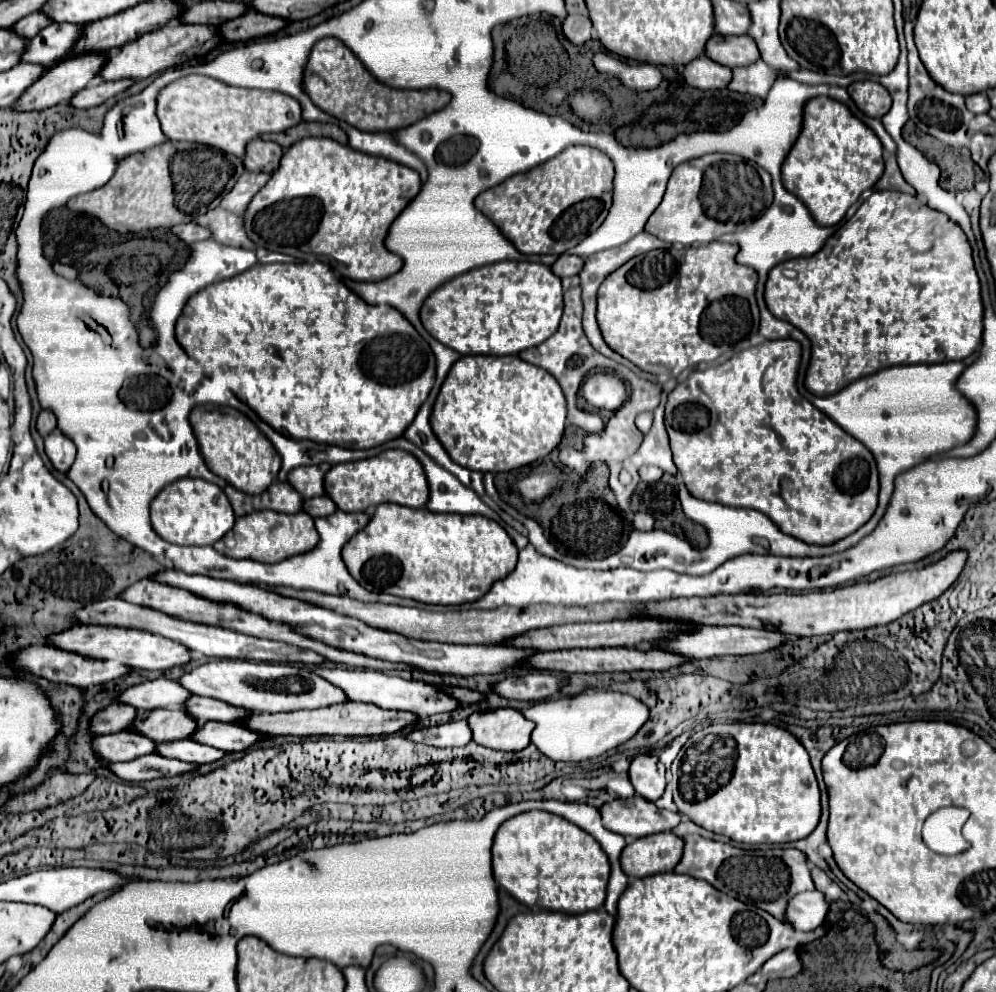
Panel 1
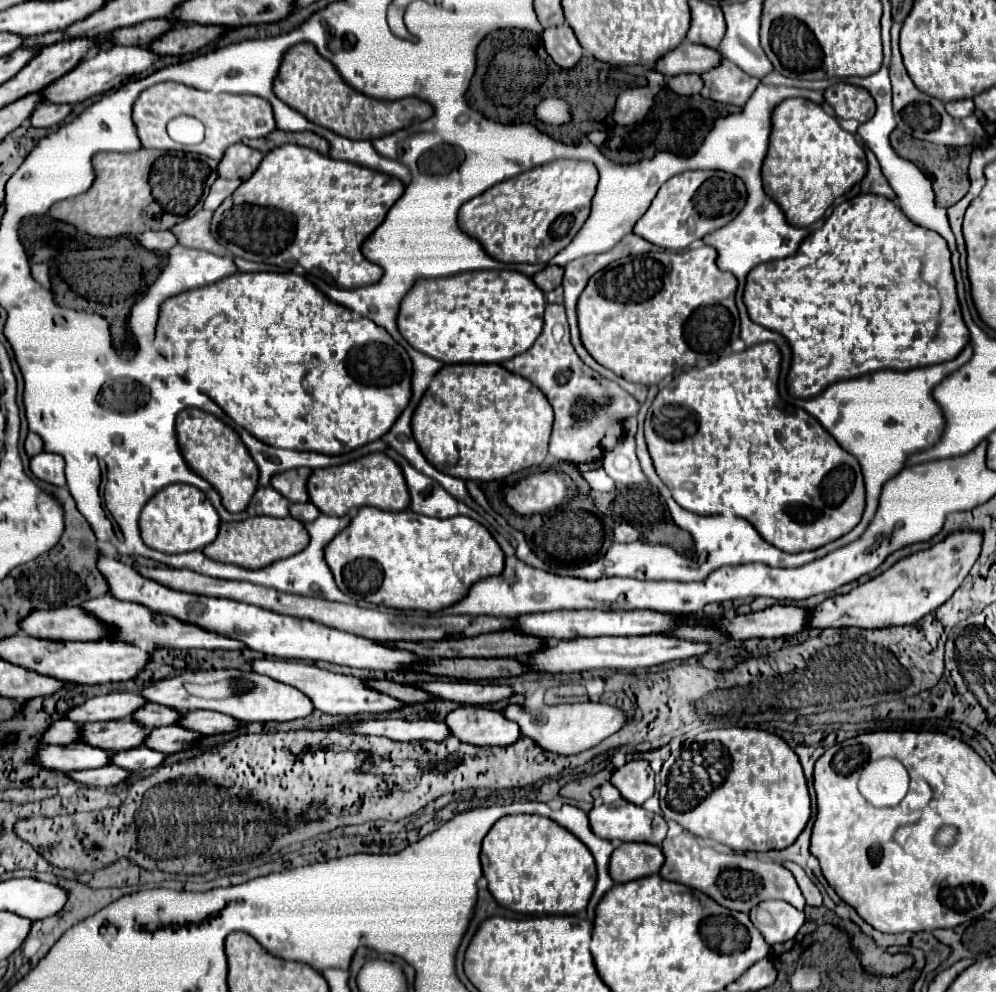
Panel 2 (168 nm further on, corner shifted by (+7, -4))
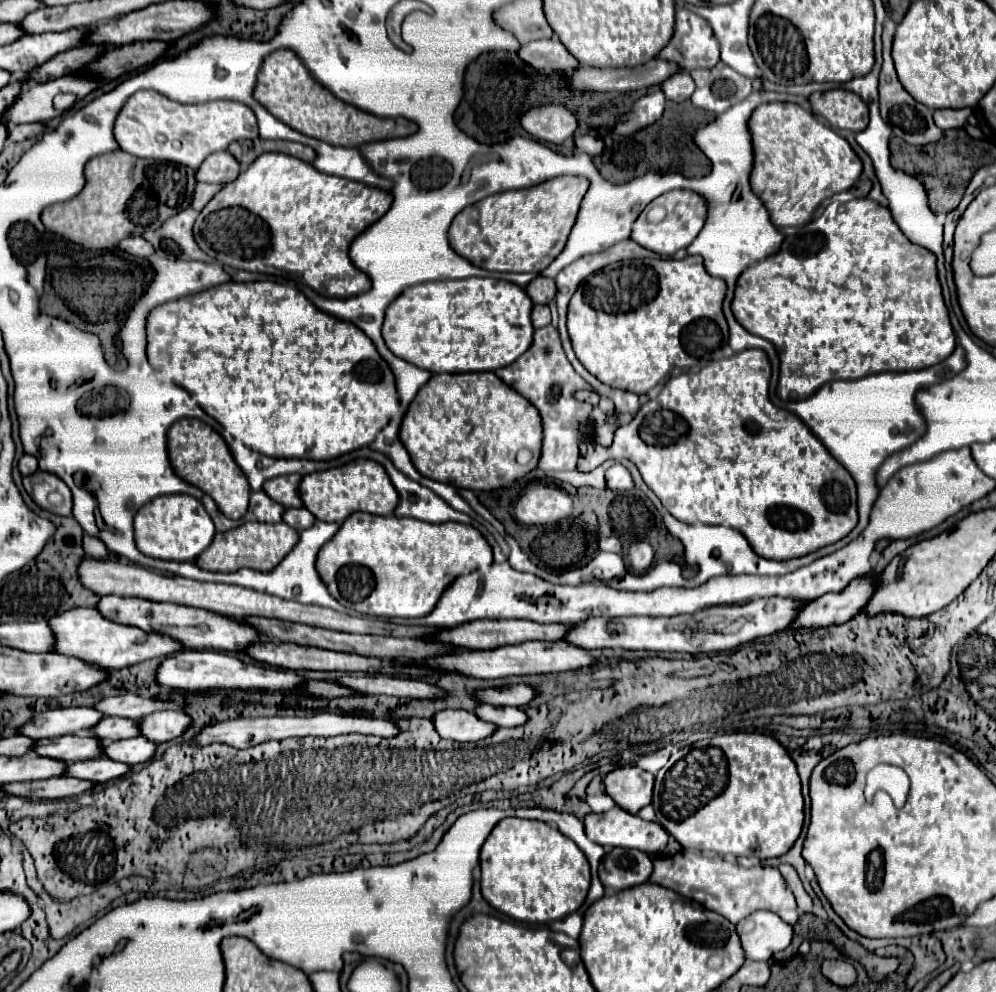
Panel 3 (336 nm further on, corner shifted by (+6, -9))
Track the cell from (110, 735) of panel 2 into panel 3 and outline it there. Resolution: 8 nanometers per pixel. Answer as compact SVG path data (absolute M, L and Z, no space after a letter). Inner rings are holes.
M59 736L59 738L45 738L37 740L33 752L39 756L59 758L65 762L79 762L103 756L103 744L99 738L83 738L83 736Z

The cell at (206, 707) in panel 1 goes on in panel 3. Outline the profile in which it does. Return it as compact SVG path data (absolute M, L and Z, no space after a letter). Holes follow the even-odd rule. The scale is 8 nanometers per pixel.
M107 716L103 722L99 722L99 726L95 726L95 734L103 738L103 742L113 742L113 740L141 736L141 730L139 730L139 720Z

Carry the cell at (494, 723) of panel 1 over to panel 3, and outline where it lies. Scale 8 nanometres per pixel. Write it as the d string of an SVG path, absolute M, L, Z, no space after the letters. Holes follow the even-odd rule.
M441 710L433 718L441 738L455 742L479 742L495 734L499 726L483 722L475 712L467 710Z

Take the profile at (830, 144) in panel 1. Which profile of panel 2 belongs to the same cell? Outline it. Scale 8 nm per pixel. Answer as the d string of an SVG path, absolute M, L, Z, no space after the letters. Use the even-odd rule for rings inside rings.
M800 97L782 101L774 107L770 145L766 159L762 163L762 183L766 195L772 197L782 207L782 213L790 225L808 227L822 219L826 209L834 203L834 199L848 193L856 183L862 181L864 175L866 175L864 149L852 133L844 131L838 125L838 119L834 115L828 115L820 105Z

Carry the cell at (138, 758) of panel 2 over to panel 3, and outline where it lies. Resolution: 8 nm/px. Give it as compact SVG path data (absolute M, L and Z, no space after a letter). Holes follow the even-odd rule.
M107 756L103 758L93 758L87 762L75 762L67 766L67 774L65 776L75 776L75 778L83 778L83 780L95 780L95 782L107 782L113 778L121 778L127 772L131 772L129 764L123 762L115 762Z

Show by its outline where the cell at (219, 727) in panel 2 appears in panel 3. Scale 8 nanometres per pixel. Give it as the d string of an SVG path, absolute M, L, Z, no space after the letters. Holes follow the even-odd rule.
M157 712L149 714L141 720L141 734L153 742L169 742L179 738L189 726L193 718L185 712Z

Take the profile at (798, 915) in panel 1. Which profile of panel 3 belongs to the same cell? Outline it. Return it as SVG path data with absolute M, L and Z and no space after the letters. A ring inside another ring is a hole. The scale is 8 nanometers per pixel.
M771 910L753 912L751 916L743 918L737 924L737 930L739 930L739 938L743 942L743 950L747 954L747 960L769 960L775 952L785 950L793 938L793 926L787 924L783 918L779 918L779 914L775 914Z

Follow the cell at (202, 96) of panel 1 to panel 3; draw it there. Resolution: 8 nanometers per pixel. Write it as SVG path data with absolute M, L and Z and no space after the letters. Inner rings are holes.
M143 90L135 92L127 100L123 110L119 112L119 118L115 120L115 140L119 142L121 150L139 158L173 160L195 168L199 168L209 154L227 150L231 142L241 138L259 138L257 118L247 104L229 100L215 100L205 104L179 104L163 94L157 94L155 90ZM159 136L163 136L165 142L159 142Z

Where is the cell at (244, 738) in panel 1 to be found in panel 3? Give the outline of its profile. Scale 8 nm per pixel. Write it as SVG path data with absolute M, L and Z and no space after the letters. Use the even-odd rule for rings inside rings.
M137 736L137 738L129 738L129 740L119 740L119 742L111 742L107 744L107 758L117 760L117 762L125 762L125 764L143 764L153 760L157 750L157 744Z

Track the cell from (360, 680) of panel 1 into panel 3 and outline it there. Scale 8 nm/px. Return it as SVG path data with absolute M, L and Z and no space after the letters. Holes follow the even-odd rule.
M183 650L175 656L169 656L157 670L157 682L163 688L185 688L185 690L207 690L207 688L241 688L241 690L267 690L293 698L307 698L303 690L305 676L295 674L293 670L273 668L265 664L247 664L237 656L229 656L215 650Z

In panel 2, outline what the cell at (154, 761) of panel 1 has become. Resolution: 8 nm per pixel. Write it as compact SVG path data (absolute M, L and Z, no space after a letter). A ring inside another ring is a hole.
M104 765L104 767L98 767L98 769L86 769L86 771L72 771L72 773L68 773L70 779L74 779L74 781L78 781L82 785L98 787L98 789L112 787L112 785L124 781L128 775L130 775L130 771L118 769L116 765Z

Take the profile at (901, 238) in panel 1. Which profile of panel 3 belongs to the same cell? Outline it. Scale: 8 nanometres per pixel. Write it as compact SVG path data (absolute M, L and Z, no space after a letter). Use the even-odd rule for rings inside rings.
M869 198L851 200L851 202L843 204L841 210L839 210L839 202L831 202L819 218L813 218L809 224L801 226L795 236L787 236L779 254L775 254L775 258L765 258L763 262L749 266L737 280L737 290L735 290L731 308L743 328L747 328L751 334L759 334L759 336L771 340L775 350L779 352L781 374L779 374L777 392L779 392L779 398L785 402L805 400L831 380L859 380L863 376L879 374L879 372L905 372L905 370L923 370L927 366L935 366L935 364L943 362L945 358L949 358L957 344L955 332L953 332L953 326L949 320L949 312L947 312L947 306L943 300L939 276L937 276L935 254L931 250L907 240L907 236L895 224L889 208L883 208L881 204L877 204Z

